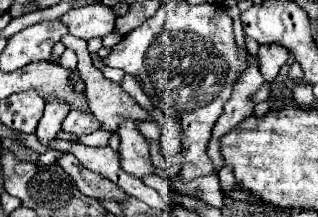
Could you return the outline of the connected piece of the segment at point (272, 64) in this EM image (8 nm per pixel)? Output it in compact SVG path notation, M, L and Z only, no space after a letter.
M278 44L260 46L260 50L258 50L260 74L264 76L266 82L274 82L274 78L278 76L278 70L288 62L288 56L290 54L284 46L278 46Z

